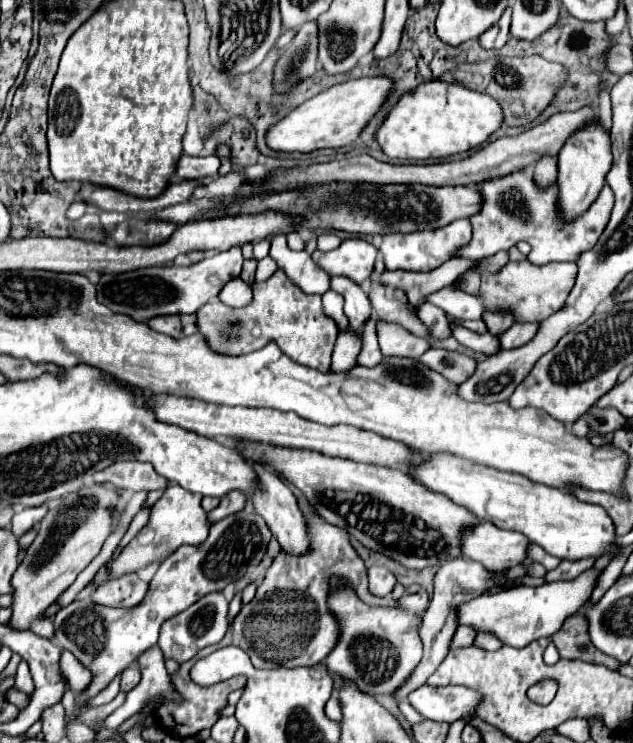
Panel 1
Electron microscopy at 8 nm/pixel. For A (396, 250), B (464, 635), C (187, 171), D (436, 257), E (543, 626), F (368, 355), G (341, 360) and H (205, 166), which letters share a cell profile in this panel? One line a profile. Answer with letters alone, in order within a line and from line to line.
A D
B
C H
E
F
G

